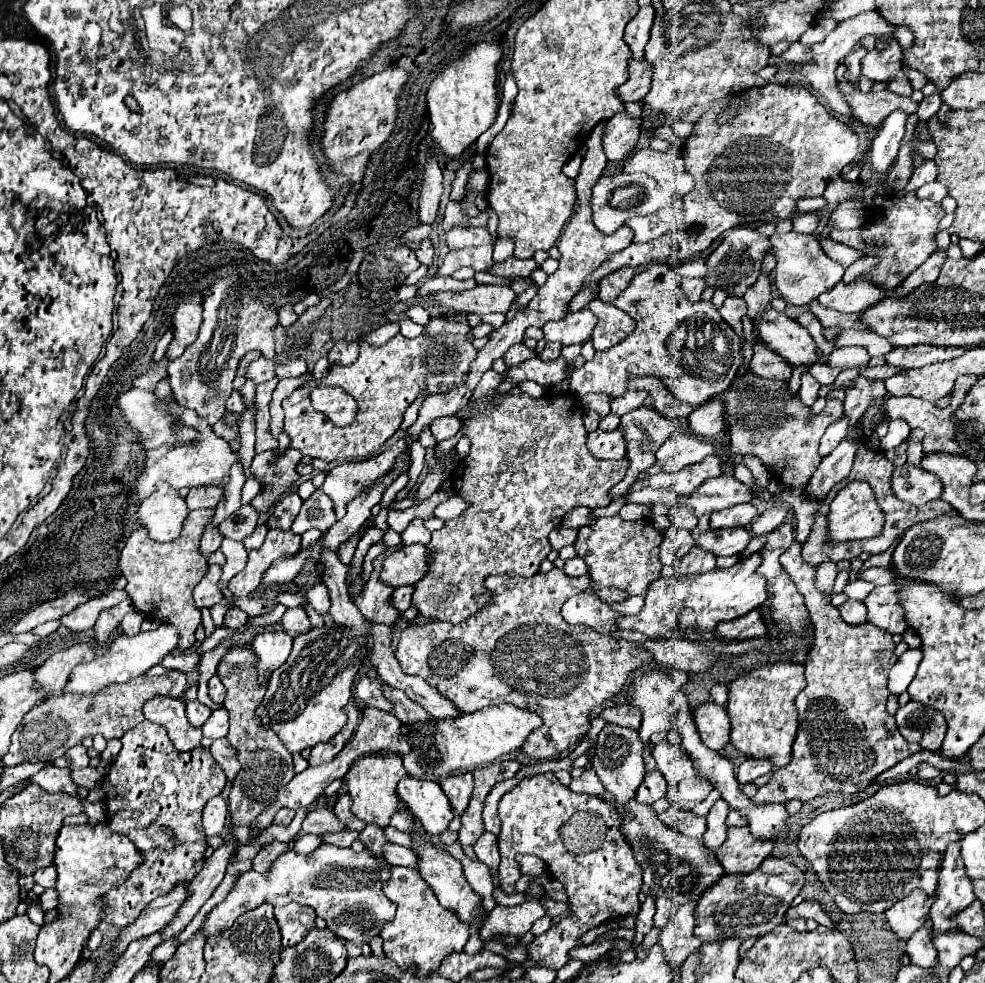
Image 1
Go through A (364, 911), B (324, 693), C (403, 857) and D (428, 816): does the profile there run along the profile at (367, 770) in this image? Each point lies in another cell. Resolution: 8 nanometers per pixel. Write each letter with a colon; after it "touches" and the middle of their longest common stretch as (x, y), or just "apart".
A: touches (375, 825)
B: apart
C: apart
D: touches (396, 788)

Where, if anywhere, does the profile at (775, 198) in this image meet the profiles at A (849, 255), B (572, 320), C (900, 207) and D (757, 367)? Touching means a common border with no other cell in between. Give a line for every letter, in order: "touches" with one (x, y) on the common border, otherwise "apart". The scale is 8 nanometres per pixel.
A: apart
B: touches (578, 309)
C: apart
D: apart

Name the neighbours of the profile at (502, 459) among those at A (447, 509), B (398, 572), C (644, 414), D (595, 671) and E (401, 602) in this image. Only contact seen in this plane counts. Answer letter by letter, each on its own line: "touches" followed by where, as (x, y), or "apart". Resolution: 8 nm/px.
A: touches (461, 499)
B: touches (428, 565)
C: touches (622, 479)
D: touches (489, 591)
E: touches (411, 595)

